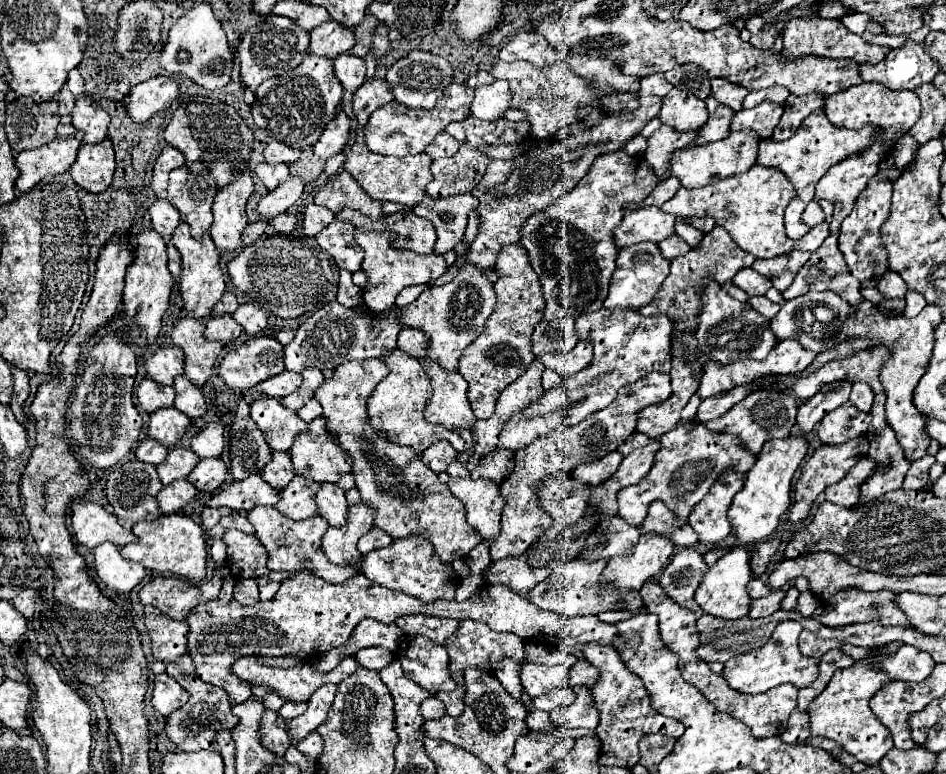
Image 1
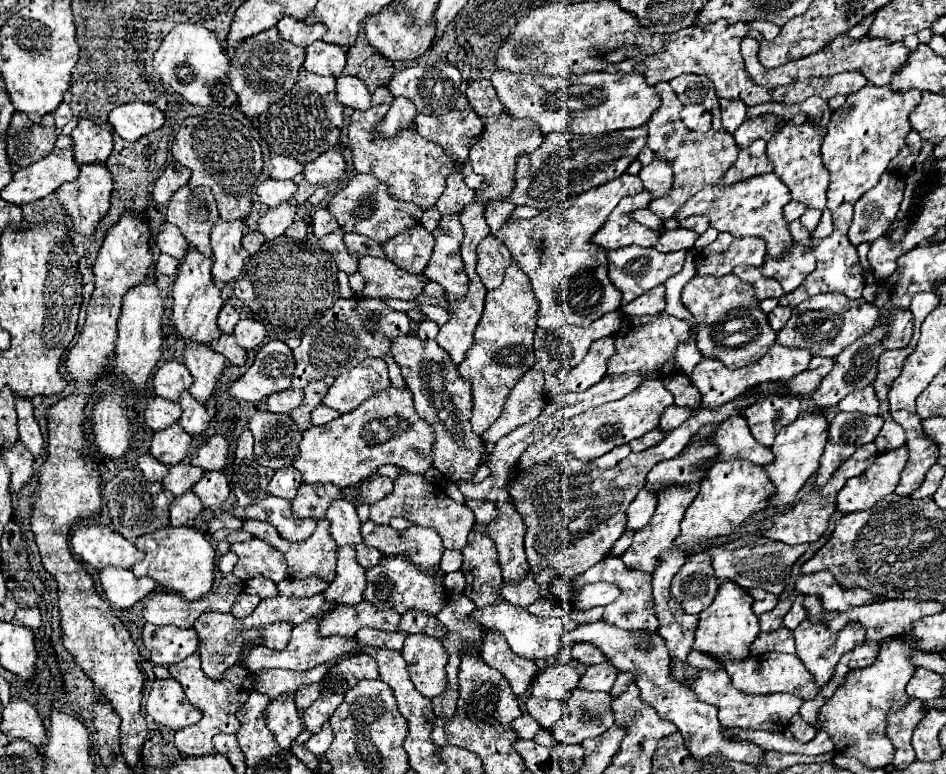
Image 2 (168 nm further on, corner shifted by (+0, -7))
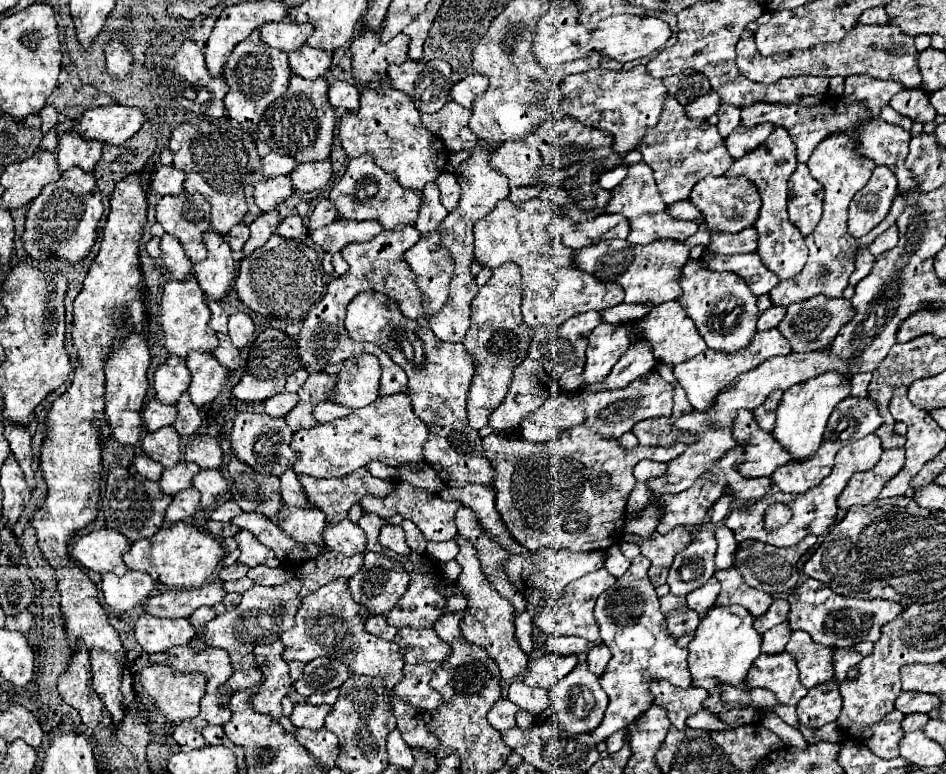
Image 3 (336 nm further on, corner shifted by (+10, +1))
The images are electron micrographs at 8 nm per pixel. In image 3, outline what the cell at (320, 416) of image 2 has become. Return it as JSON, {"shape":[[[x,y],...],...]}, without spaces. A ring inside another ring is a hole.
{"shape":[[[322,402],[322,404],[316,404],[314,408],[314,416],[316,420],[322,424],[322,422],[330,422],[330,420],[336,420],[336,418],[342,418],[342,416],[348,416],[352,410],[350,408],[344,408],[340,404],[332,404],[332,402]]]}

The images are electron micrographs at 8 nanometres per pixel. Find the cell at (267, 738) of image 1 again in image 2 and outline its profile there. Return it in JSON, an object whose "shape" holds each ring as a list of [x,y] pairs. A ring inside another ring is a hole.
{"shape":[[[282,694],[276,700],[270,700],[270,704],[264,710],[264,718],[266,718],[268,730],[274,734],[276,742],[284,750],[288,750],[292,740],[296,740],[296,736],[304,730],[294,704],[294,696],[288,696],[288,694]]]}

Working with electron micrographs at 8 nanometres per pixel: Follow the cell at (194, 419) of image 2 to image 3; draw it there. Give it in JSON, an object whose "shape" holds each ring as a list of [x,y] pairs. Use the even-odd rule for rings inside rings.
{"shape":[[[184,392],[184,394],[180,396],[180,400],[176,402],[176,408],[178,408],[178,416],[176,416],[174,424],[172,424],[172,426],[176,428],[176,432],[178,432],[180,436],[190,436],[190,434],[194,434],[196,428],[200,426],[200,410],[198,410],[198,406],[194,406],[194,404],[190,402],[188,392]]]}

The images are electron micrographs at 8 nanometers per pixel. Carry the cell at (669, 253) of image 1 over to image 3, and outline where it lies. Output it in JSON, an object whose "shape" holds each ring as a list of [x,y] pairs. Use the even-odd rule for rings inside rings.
{"shape":[[[638,162],[638,164],[630,166],[628,176],[616,186],[616,192],[612,194],[612,200],[608,202],[606,212],[620,212],[622,216],[626,216],[630,220],[632,232],[628,236],[628,242],[632,242],[632,244],[650,244],[650,242],[660,240],[660,238],[686,240],[688,236],[698,232],[696,222],[680,222],[680,220],[674,220],[668,214],[668,208],[664,206],[664,202],[660,198],[660,192],[658,192],[658,184],[654,180],[654,172],[644,162]]]}

